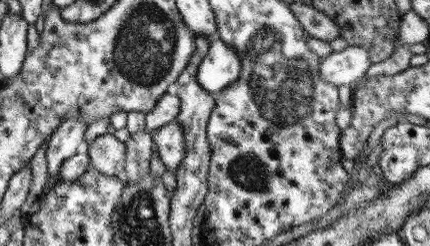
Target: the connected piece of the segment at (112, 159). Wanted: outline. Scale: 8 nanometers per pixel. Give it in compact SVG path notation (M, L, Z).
M102 134L96 136L88 144L89 167L104 176L114 176L120 180L125 180L124 175L124 144L118 142L113 135Z

